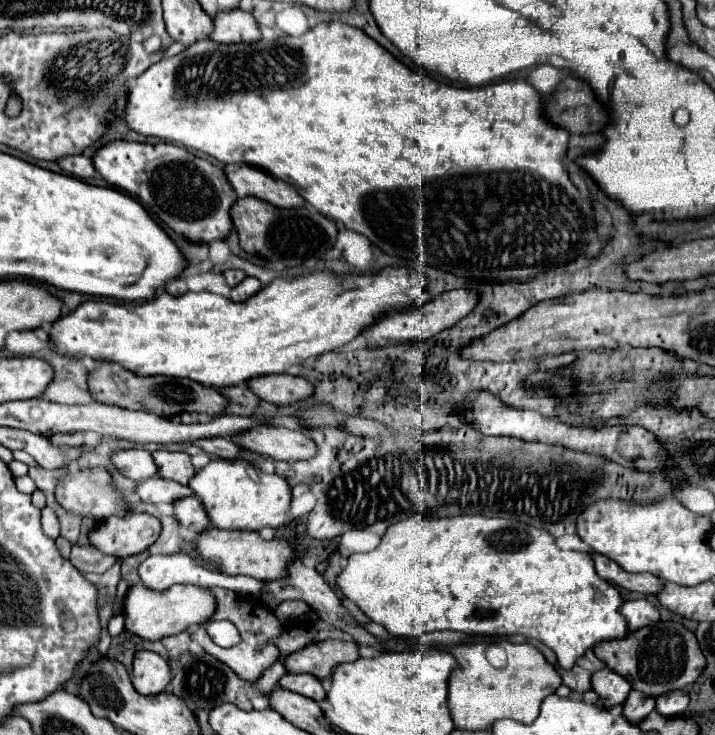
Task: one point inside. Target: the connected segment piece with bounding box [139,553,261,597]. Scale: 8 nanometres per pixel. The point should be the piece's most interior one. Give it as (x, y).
(159, 572)

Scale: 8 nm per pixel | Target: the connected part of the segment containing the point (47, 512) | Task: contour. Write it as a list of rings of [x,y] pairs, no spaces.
[[[45,507],[41,511],[41,527],[47,537],[51,537],[51,539],[59,537],[59,519],[51,507]]]

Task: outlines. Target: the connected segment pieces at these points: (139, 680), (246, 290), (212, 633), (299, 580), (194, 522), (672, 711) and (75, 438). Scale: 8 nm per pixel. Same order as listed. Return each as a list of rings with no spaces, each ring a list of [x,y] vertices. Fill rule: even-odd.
[[[137,651],[131,679],[141,695],[157,695],[171,681],[171,671],[161,655],[153,651]]]
[[[245,277],[237,287],[231,289],[231,299],[233,301],[245,301],[251,295],[255,295],[261,289],[261,283],[255,277]]]
[[[213,621],[207,625],[207,633],[213,639],[213,643],[221,647],[231,647],[239,643],[239,631],[231,621]]]
[[[291,559],[291,561],[289,561],[289,565],[287,565],[287,575],[281,577],[281,579],[271,581],[271,583],[269,583],[269,593],[273,595],[273,597],[267,599],[267,607],[269,607],[269,609],[275,609],[275,603],[281,603],[281,601],[285,601],[285,599],[301,599],[301,601],[305,601],[307,605],[311,605],[311,607],[319,613],[321,619],[325,619],[327,623],[331,623],[331,625],[343,629],[343,631],[349,633],[357,643],[365,643],[365,645],[371,645],[371,647],[383,651],[383,649],[379,647],[377,637],[373,637],[371,633],[367,633],[361,625],[357,625],[357,623],[345,613],[345,609],[341,607],[339,597],[331,591],[331,587],[323,581],[323,577],[321,577],[315,569],[305,567],[301,559]]]
[[[189,495],[185,499],[177,499],[177,503],[173,503],[173,511],[175,511],[179,525],[183,525],[187,531],[201,533],[203,529],[209,527],[207,513],[195,495]]]
[[[671,691],[671,693],[657,697],[655,711],[659,711],[661,715],[667,715],[667,717],[675,717],[675,715],[685,713],[687,705],[689,705],[689,695],[685,691]]]
[[[69,433],[69,435],[51,435],[51,437],[47,437],[51,443],[55,443],[55,445],[59,445],[59,443],[67,443],[67,445],[71,445],[71,447],[79,447],[79,445],[83,445],[85,443],[85,439],[83,439],[83,433]]]

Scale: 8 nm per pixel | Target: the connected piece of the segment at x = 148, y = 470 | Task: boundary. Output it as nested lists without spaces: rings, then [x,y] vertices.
[[[121,449],[111,453],[111,463],[123,477],[133,481],[143,481],[157,475],[157,465],[149,451],[145,449]]]

